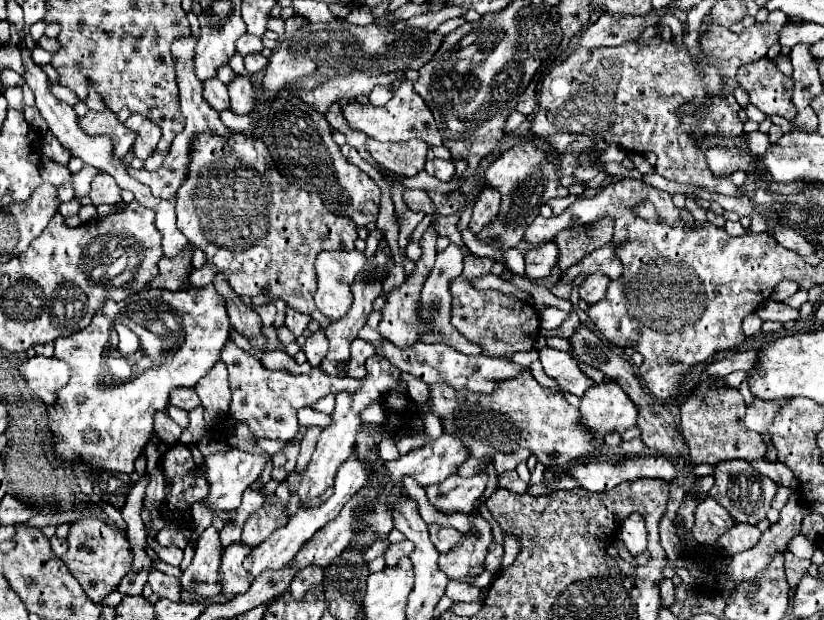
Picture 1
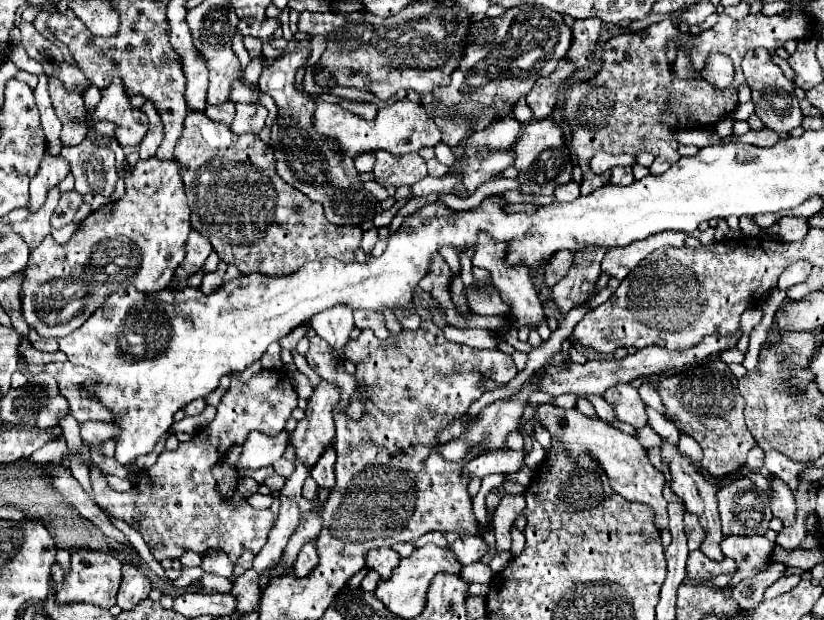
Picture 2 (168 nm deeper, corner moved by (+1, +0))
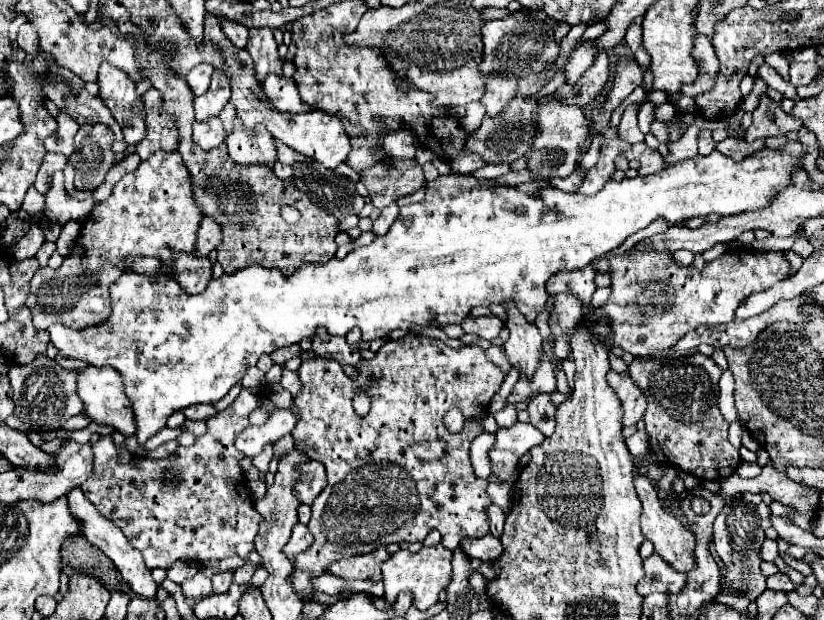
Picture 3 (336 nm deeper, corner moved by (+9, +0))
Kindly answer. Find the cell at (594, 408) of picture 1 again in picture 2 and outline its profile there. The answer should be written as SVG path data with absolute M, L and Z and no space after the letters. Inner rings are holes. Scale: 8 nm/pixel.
M619 383L619 385L611 387L609 391L605 391L603 399L615 407L615 417L621 423L629 423L635 429L647 425L645 403L641 401L635 387L627 385L627 383Z

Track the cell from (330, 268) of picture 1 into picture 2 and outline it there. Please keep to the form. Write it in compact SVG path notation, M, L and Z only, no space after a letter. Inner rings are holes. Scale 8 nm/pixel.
M345 305L331 307L329 311L321 311L311 319L311 327L317 331L319 337L323 337L331 347L341 349L353 331L353 309Z

